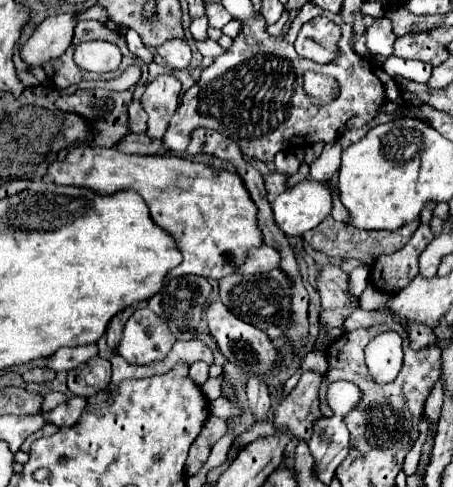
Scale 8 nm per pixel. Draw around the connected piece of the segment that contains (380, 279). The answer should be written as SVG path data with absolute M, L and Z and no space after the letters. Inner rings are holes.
M421 225L403 249L383 255L373 263L369 281L385 293L399 293L399 289L405 289L411 283L411 277L417 277L419 255L431 241L433 233L429 225Z

